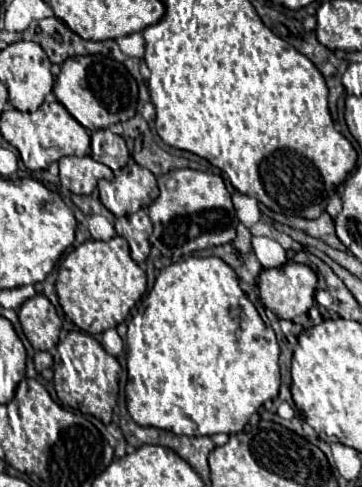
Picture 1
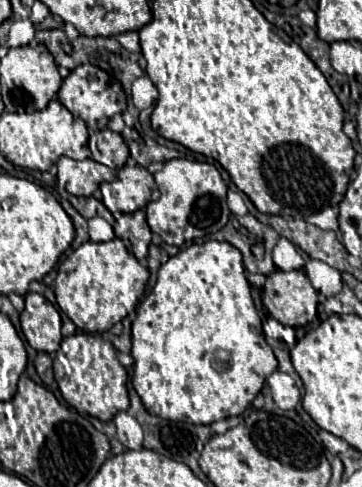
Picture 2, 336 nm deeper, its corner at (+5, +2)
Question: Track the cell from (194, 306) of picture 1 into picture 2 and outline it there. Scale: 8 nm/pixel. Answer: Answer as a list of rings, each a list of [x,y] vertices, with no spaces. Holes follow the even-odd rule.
[[[208,240],[172,256],[160,266],[154,290],[139,303],[136,313],[132,322],[132,386],[148,414],[192,424],[212,424],[240,416],[258,396],[270,372],[278,368],[278,360],[264,340],[262,322],[250,296],[242,254],[232,244]]]

